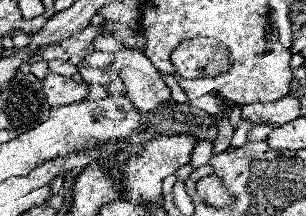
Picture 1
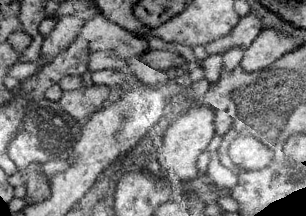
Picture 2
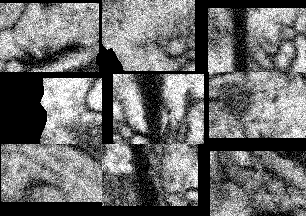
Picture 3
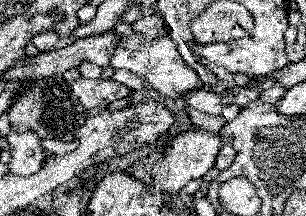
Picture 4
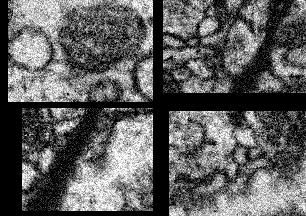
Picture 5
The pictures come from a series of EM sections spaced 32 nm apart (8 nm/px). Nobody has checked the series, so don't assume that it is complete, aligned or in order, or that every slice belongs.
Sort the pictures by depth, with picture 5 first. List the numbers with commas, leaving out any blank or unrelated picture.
5, 3, 4, 2, 1

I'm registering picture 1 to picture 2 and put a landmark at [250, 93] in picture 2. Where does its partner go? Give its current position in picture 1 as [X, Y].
[267, 167]

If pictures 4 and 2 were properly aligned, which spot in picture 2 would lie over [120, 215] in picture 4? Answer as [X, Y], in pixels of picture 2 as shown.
[144, 208]

